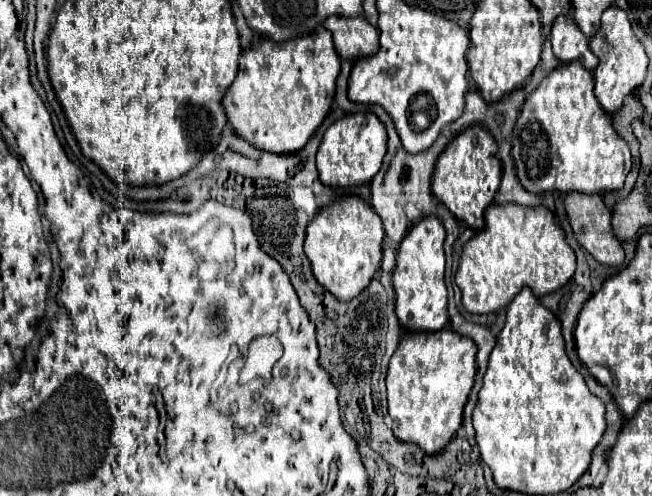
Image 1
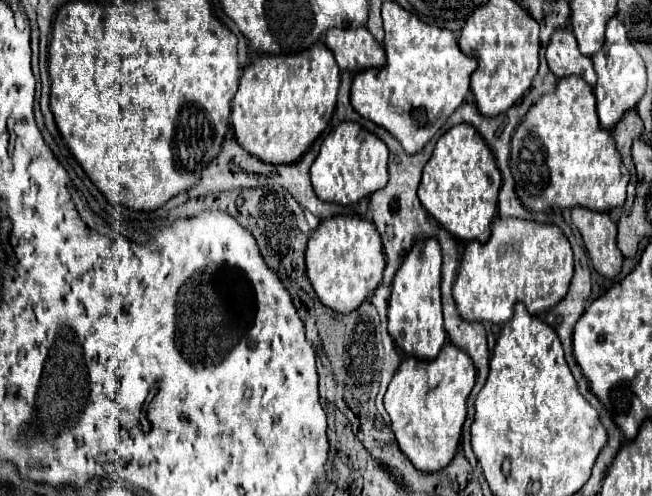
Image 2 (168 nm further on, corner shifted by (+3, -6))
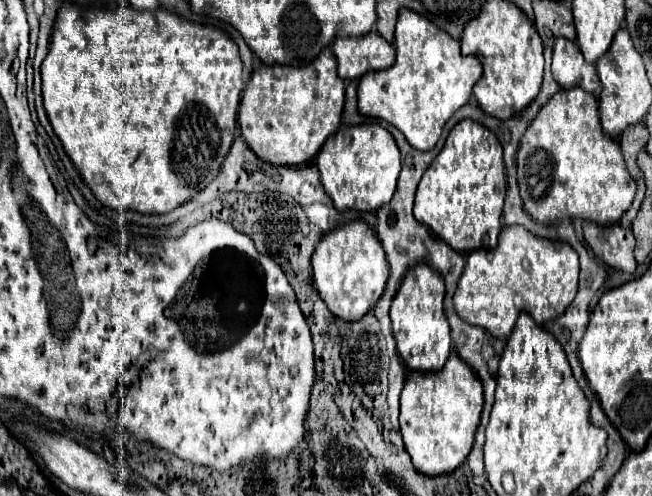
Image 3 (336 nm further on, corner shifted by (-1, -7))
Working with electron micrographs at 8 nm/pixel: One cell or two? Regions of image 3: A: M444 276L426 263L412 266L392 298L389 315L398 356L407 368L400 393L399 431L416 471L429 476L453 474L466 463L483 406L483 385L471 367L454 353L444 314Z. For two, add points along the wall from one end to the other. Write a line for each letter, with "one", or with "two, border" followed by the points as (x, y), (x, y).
A: two, border (452, 351), (439, 370), (427, 370), (424, 372), (421, 370), (408, 371)

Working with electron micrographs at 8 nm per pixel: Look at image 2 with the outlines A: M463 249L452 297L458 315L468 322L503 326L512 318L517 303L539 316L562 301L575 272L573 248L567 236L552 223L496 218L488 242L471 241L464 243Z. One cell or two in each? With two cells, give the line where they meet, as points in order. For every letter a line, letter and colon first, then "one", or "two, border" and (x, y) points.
A: one

